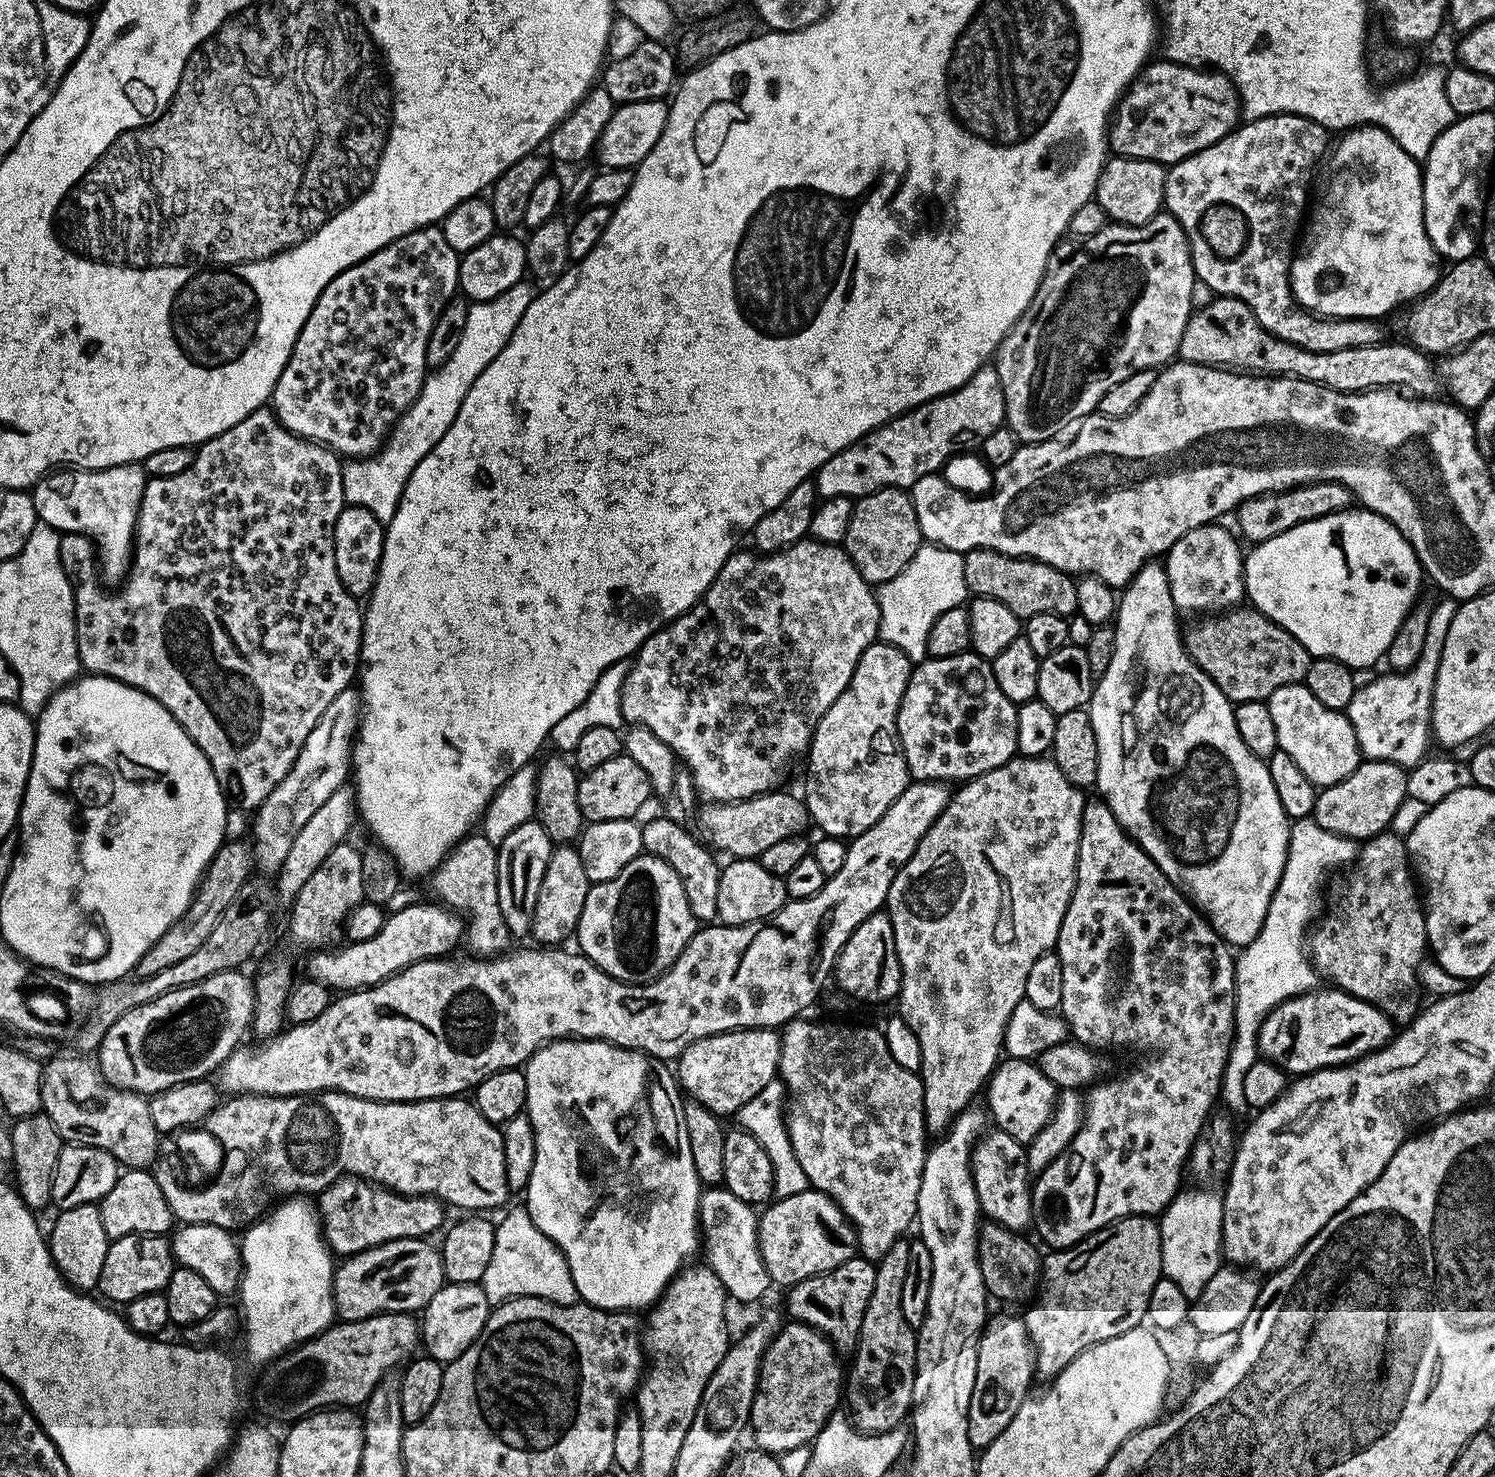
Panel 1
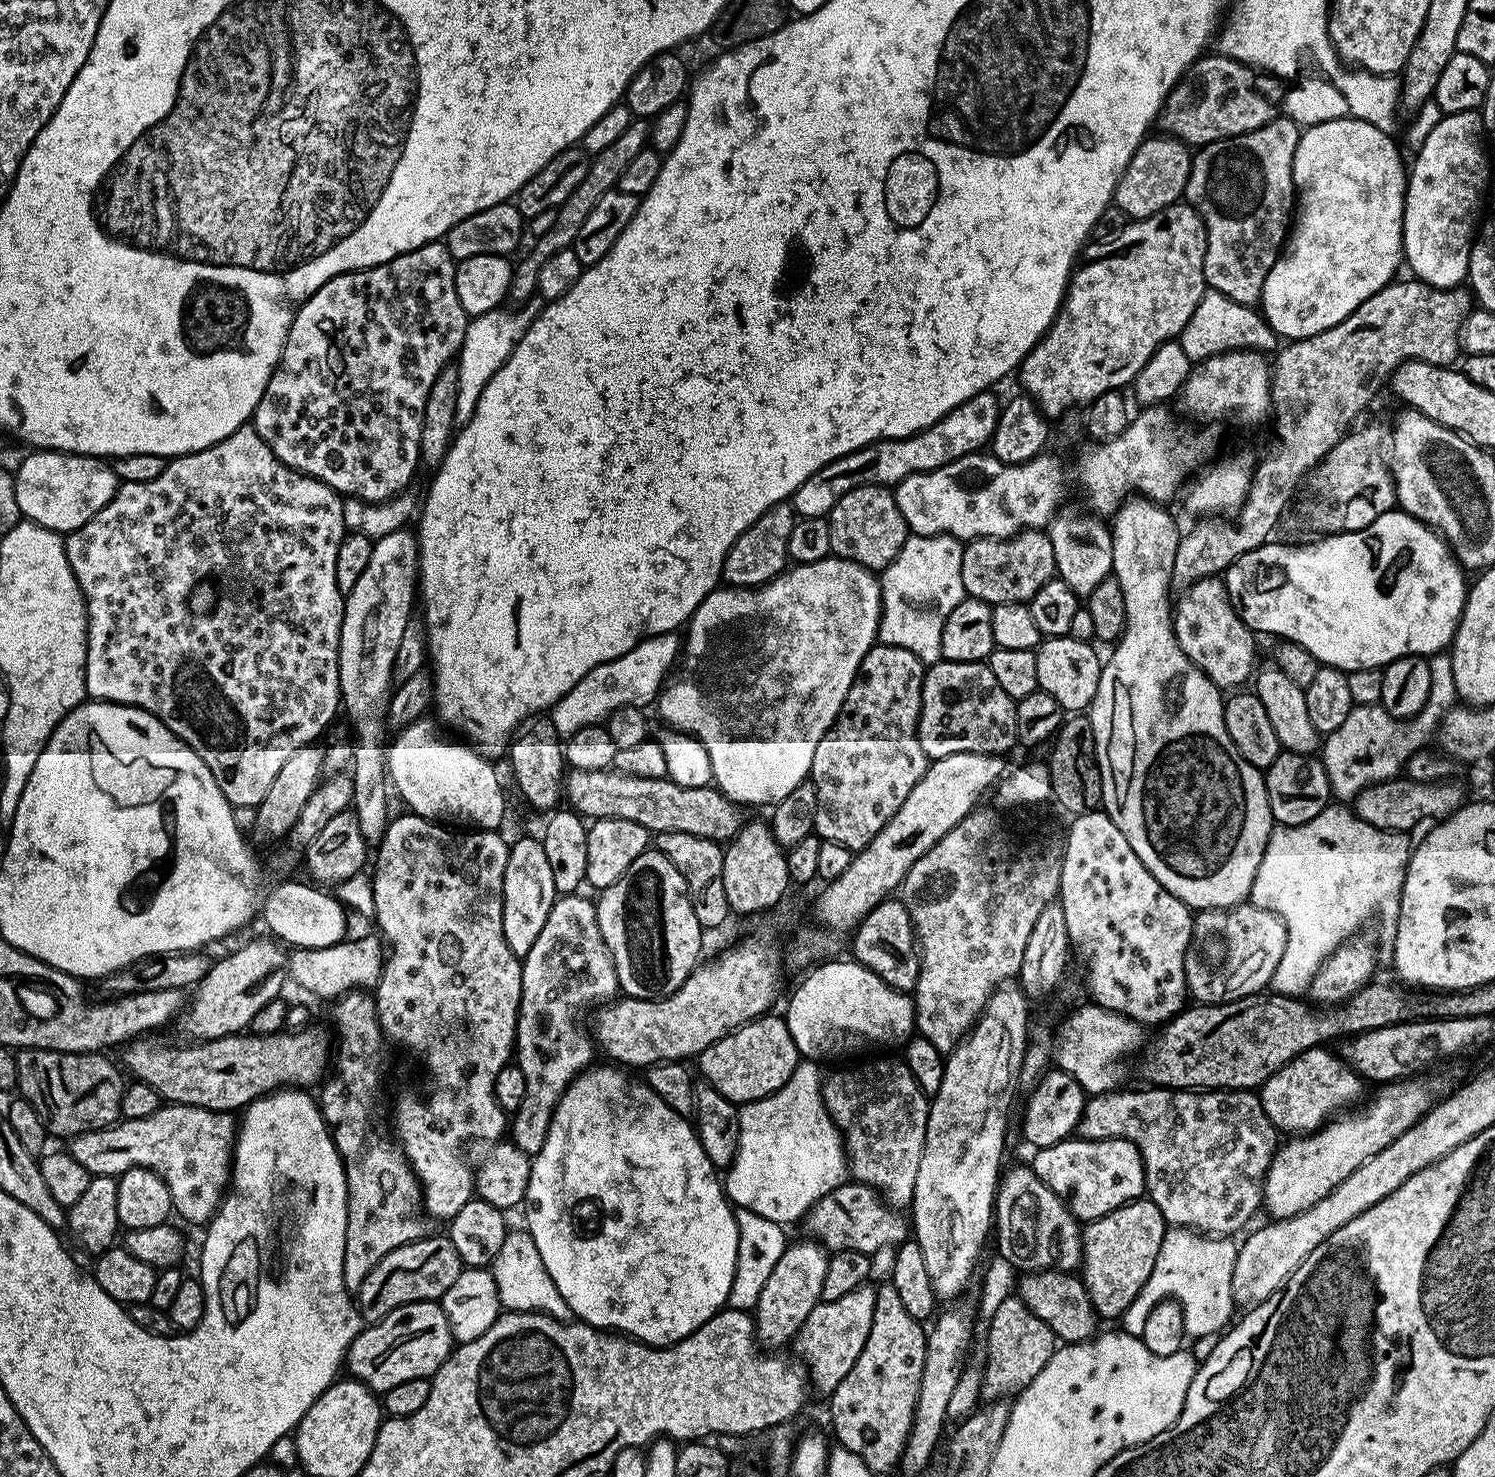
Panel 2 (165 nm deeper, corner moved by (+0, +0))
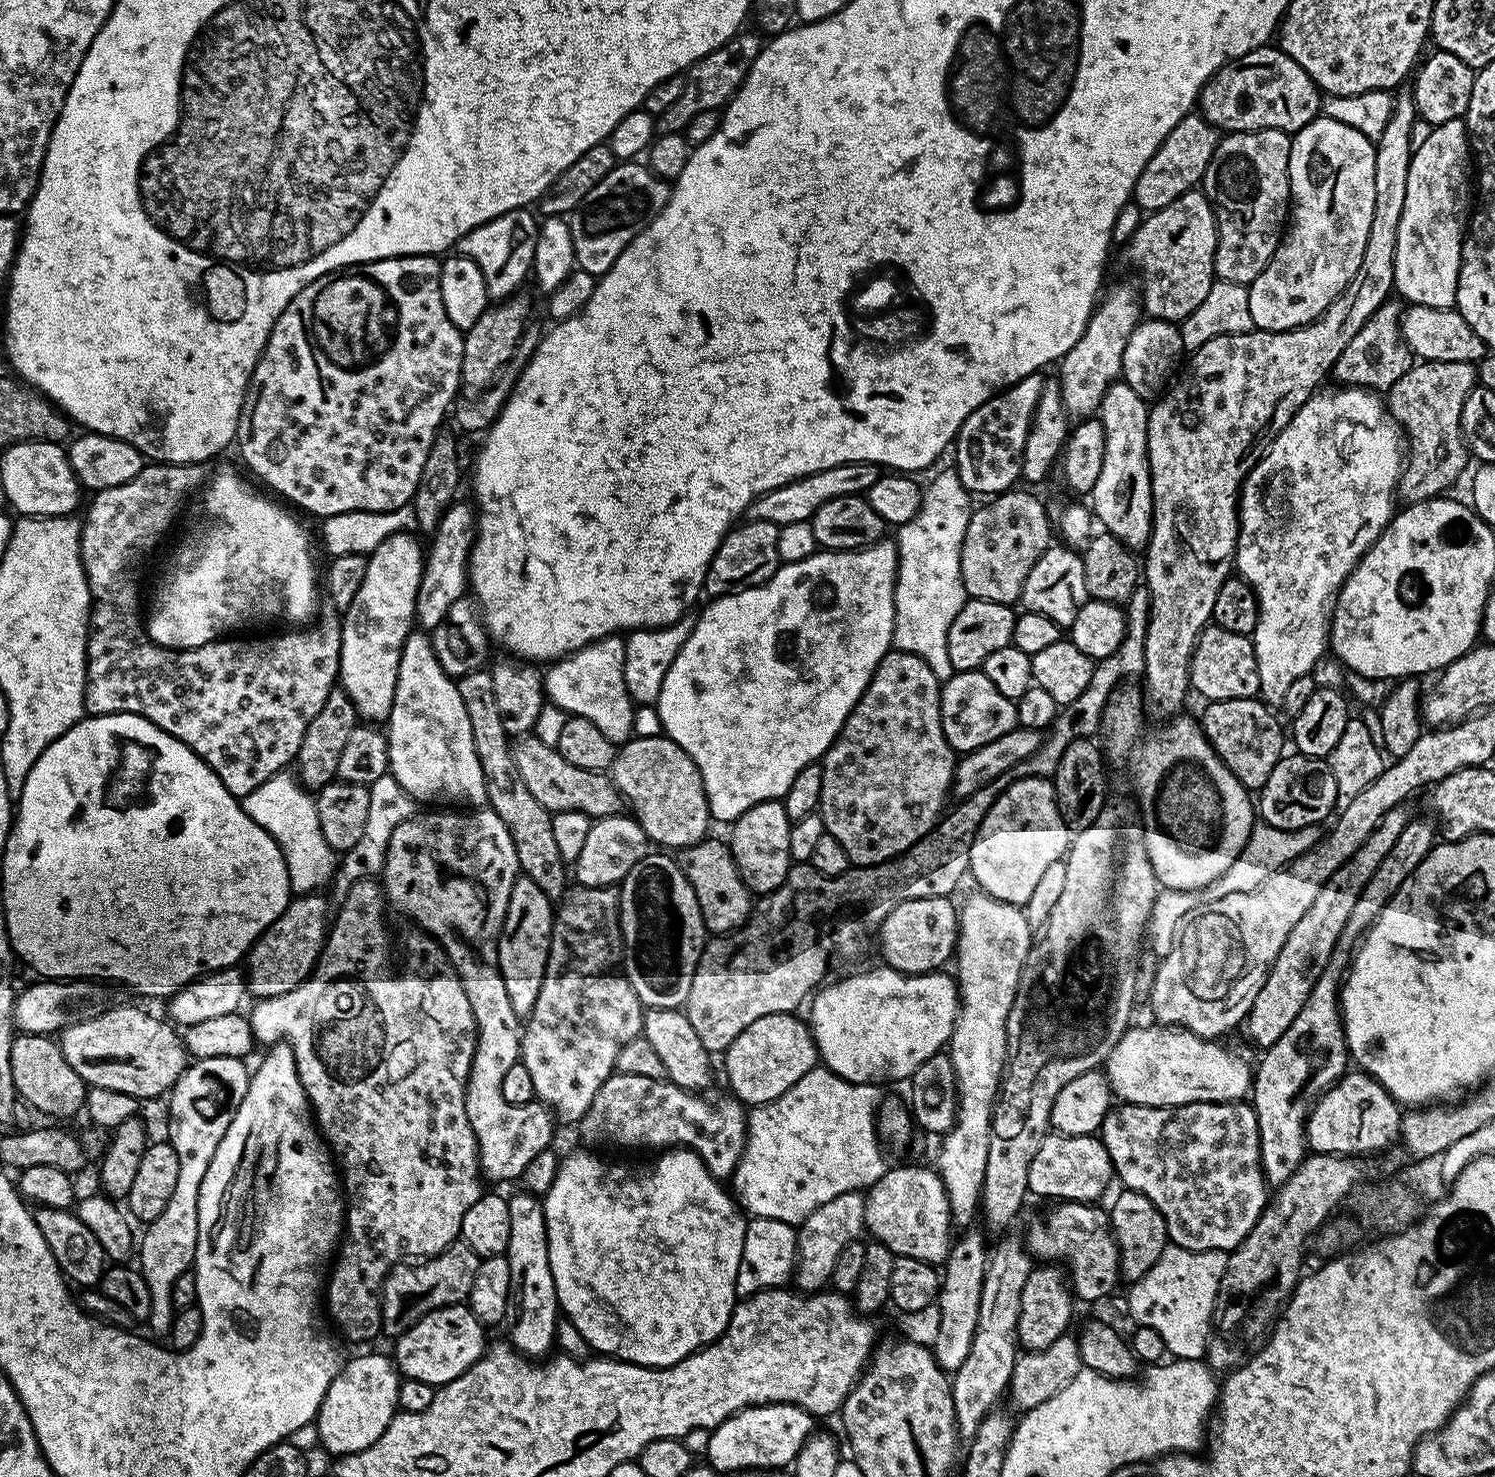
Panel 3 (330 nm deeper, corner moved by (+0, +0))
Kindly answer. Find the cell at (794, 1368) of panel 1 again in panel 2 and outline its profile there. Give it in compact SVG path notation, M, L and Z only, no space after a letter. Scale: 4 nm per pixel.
M865 1282L850 1294L842 1294L842 1298L833 1300L821 1299L820 1303L810 1310L806 1322L796 1332L794 1345L795 1355L802 1358L808 1369L811 1387L824 1394L830 1394L850 1374L850 1366L858 1362L858 1354L862 1354L862 1346L866 1346L866 1338L870 1334L870 1322L874 1322L874 1298L876 1288Z

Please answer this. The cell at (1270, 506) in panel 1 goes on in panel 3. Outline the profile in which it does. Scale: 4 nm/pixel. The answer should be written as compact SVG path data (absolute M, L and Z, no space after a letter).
M1420 360L1413 363L1410 370L1406 370L1406 374L1402 374L1402 378L1398 378L1398 382L1394 382L1391 388L1386 392L1386 407L1392 414L1392 419L1400 425L1402 429L1402 435L1406 441L1406 459L1404 461L1404 471L1400 474L1400 482L1398 485L1398 496L1405 505L1417 504L1423 500L1435 500L1443 497L1444 492L1460 475L1464 472L1464 467L1467 466L1468 460L1470 461L1470 453L1468 445L1464 442L1464 431L1460 425L1460 419L1462 418L1462 410L1464 409L1464 403L1473 388L1478 384L1478 368L1476 364L1467 364L1466 362L1438 362L1437 360Z

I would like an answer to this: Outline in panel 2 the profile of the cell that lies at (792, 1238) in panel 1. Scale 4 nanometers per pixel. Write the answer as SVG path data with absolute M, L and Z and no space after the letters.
M859 1182L842 1183L826 1194L809 1210L802 1224L808 1227L807 1235L823 1244L829 1253L854 1250L877 1254L883 1248L905 1243L910 1236L909 1217L886 1204L879 1192Z

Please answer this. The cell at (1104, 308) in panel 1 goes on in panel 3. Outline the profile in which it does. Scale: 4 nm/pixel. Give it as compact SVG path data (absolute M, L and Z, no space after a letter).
M1193 190L1168 208L1145 215L1126 251L1129 262L1140 271L1143 311L1152 318L1184 321L1210 294L1216 274L1216 219L1207 196Z

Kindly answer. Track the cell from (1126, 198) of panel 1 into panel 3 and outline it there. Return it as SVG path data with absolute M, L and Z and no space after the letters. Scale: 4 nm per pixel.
M1199 114L1182 117L1178 126L1166 134L1166 138L1154 150L1150 162L1138 174L1138 182L1132 191L1132 200L1140 208L1141 213L1151 214L1168 208L1170 202L1182 198L1182 194L1193 191L1203 181L1206 166L1210 166L1210 158L1214 158L1214 150L1219 146L1222 136L1215 126L1206 122Z

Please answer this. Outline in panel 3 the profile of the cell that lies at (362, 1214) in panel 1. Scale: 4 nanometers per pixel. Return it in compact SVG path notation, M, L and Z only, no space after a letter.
M485 806L479 810L420 810L417 814L409 814L406 822L402 822L394 830L394 834L390 834L390 842L386 850L386 858L384 859L384 871L382 873L382 887L384 889L384 898L389 909L392 908L396 912L401 912L404 916L409 916L413 920L417 929L423 930L432 939L438 941L444 953L448 956L448 961L452 963L452 969L458 974L458 978L462 982L462 986L466 990L466 998L470 998L470 1006L474 1010L474 1018L476 1019L476 1049L474 1050L474 1058L470 1066L470 1074L468 1075L468 1085L466 1086L466 1118L470 1118L470 1126L476 1135L478 1142L478 1150L480 1151L480 1170L485 1181L488 1180L516 1180L519 1181L523 1177L526 1166L530 1166L530 1162L534 1162L534 1158L538 1158L538 1154L549 1151L552 1140L552 1124L554 1125L554 1117L543 1104L533 1102L530 1104L511 1104L506 1102L506 1098L502 1098L502 1074L506 1074L506 1070L510 1070L512 1064L520 1060L520 1037L522 1035L522 1020L514 1014L514 1006L510 1006L510 994L506 994L506 982L502 982L502 974L500 973L500 963L498 962L498 950L496 944L500 941L500 927L504 925L506 918L506 910L510 906L510 890L514 886L516 877L521 875L520 863L518 862L518 854L514 850L514 842L510 838L510 830L506 830L506 826L502 822L502 818L498 818L498 814L491 808Z

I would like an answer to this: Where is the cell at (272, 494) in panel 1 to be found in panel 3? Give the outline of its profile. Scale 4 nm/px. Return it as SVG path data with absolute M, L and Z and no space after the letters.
M152 462L140 471L138 478L126 482L126 486L114 486L91 497L92 505L82 516L80 529L80 557L92 599L92 612L88 616L88 681L84 683L84 710L88 716L109 716L115 712L145 716L201 756L232 796L243 798L258 790L262 782L281 775L287 769L284 767L295 761L306 726L314 722L314 714L322 710L330 690L337 687L342 620L337 609L328 606L325 612L323 609L319 613L320 624L300 626L292 630L296 632L284 632L281 636L264 636L261 640L219 638L197 648L182 650L153 643L142 623L142 612L140 616L140 592L132 585L136 580L132 567L140 552L150 551L160 536L171 530L192 488L199 489L205 483L204 468L203 463Z

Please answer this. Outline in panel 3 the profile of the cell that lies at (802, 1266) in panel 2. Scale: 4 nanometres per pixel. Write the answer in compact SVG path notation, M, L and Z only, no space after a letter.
M860 1192L838 1194L838 1198L830 1198L826 1206L818 1206L818 1210L799 1225L796 1234L795 1287L805 1294L821 1291L831 1281L838 1254L864 1231L864 1196Z

